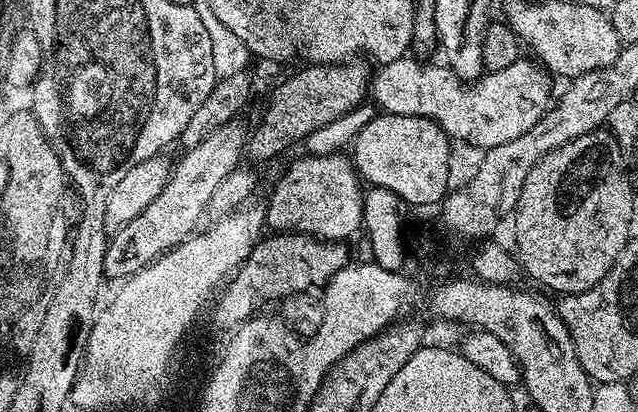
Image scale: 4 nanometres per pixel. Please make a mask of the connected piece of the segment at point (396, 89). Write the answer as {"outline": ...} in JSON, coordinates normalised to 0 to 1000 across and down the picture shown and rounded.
{"outline":[[[635,136],[616,150],[600,153],[594,163],[596,172],[591,180],[588,172],[582,182],[580,238],[597,257],[594,265],[603,277],[672,286],[676,296],[688,301],[704,337],[734,345],[765,369],[773,354],[812,340],[812,330],[831,320],[862,265],[867,192],[857,170],[848,165],[839,148],[834,150],[826,146],[807,150],[799,155],[799,165],[787,165],[787,175],[760,177],[735,204],[721,197],[718,184],[696,155],[669,160],[665,150],[650,150],[646,136]]]}

